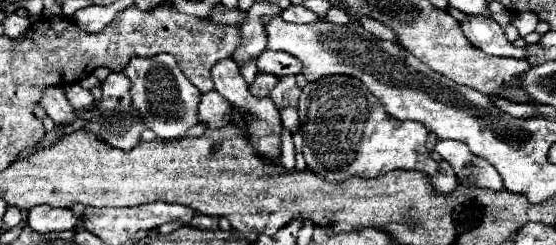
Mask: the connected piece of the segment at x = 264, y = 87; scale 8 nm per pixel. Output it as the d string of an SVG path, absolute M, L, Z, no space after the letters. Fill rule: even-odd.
M259 72L259 74L255 76L255 82L249 86L249 92L257 94L257 98L263 98L263 96L267 96L267 94L271 92L271 88L273 88L277 82L279 82L277 76L273 76L273 74L265 74L265 72Z

